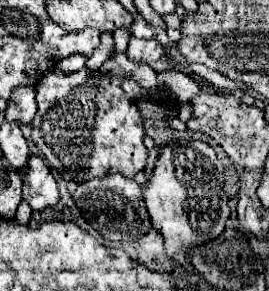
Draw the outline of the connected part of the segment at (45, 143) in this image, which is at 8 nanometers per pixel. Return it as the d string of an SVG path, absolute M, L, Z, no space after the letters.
M114 54L98 70L82 68L78 72L66 74L54 68L48 70L48 74L44 74L44 78L40 78L40 82L36 84L38 112L32 120L32 142L44 154L48 164L64 174L66 182L84 182L88 178L104 176L108 172L134 178L140 170L146 168L148 150L142 142L144 138L142 118L136 104L122 90L122 82L126 79L137 81L146 89L157 86L157 73L144 62L132 62L126 54Z

